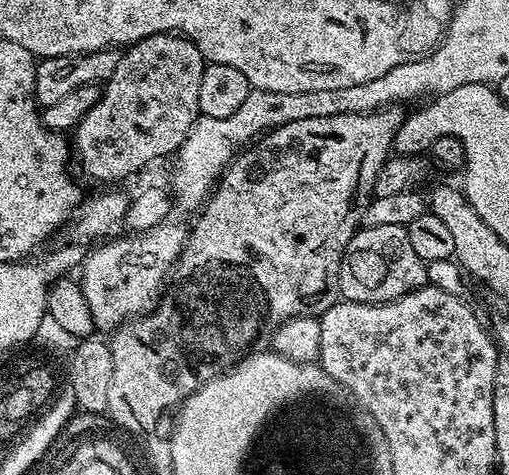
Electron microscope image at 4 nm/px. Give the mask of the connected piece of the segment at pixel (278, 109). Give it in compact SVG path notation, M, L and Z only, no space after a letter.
M427 55L413 58L406 64L399 64L381 78L370 80L369 83L333 90L280 92L251 88L246 95L245 102L232 115L223 119L215 119L214 116L200 114L174 159L176 167L172 171L172 185L170 184L173 208L177 212L179 210L197 212L211 196L214 186L224 169L231 164L236 152L267 131L300 119L369 113L375 109L387 108L393 103L405 103L404 101L408 99L429 96L428 90L424 89L424 69L420 69L420 65L428 65Z

